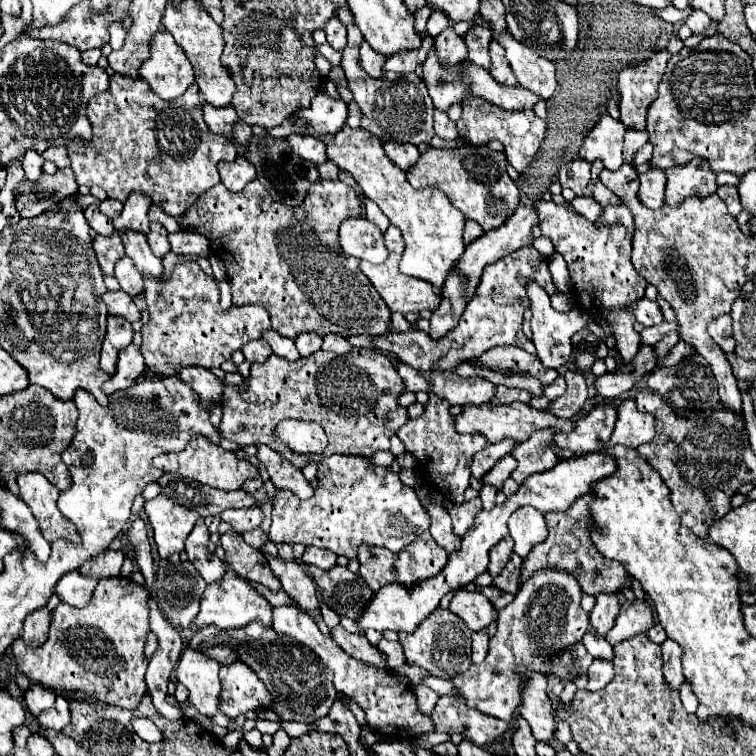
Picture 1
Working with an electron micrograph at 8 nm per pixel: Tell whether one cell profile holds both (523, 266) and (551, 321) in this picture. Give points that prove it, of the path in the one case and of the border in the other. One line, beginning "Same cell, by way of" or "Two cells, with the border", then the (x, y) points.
Two cells, with the border (530, 308), (531, 300), (527, 295), (527, 287), (529, 286), (529, 283), (531, 281), (538, 283), (543, 289), (545, 289), (545, 291), (550, 296)

